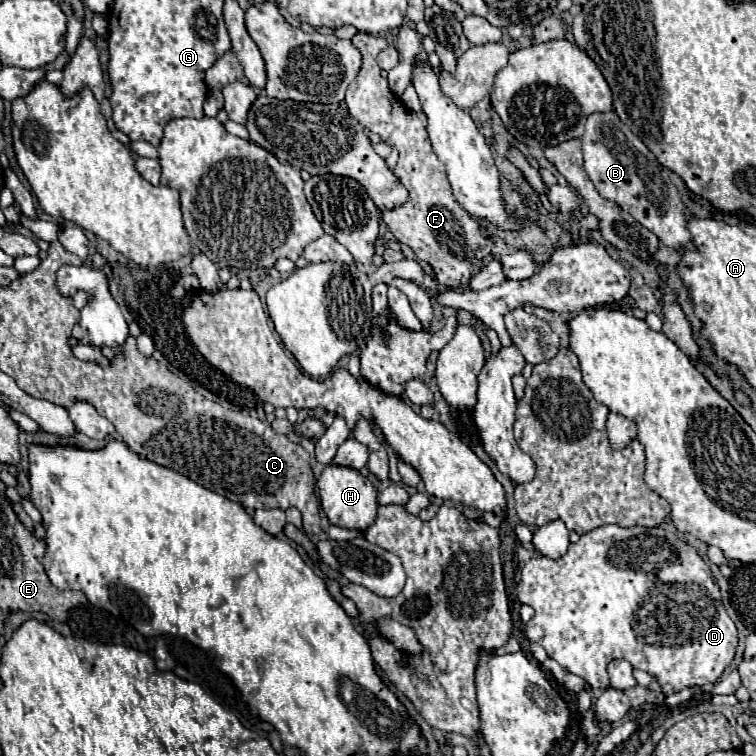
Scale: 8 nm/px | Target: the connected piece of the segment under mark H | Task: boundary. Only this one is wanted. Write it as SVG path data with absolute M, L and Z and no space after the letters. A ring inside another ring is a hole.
M328 465L318 477L318 495L320 495L320 505L332 525L338 525L344 529L366 531L376 521L376 509L378 509L376 495L378 493L374 485L370 483L370 479L360 475L360 471L356 469Z

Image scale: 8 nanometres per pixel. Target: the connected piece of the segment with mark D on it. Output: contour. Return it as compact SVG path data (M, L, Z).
M604 525L604 527L598 527L598 529L582 535L578 545L570 545L568 553L564 557L560 557L560 559L553 560L541 555L535 556L522 569L522 583L518 585L518 599L520 599L520 603L526 603L526 605L534 607L534 611L536 611L532 621L526 623L528 639L540 643L554 661L558 661L566 671L586 679L590 683L590 687L600 687L600 689L608 687L606 665L612 659L626 659L626 661L632 663L634 669L642 669L642 671L652 673L660 681L664 695L678 693L684 687L694 687L694 685L702 687L706 683L714 683L716 679L720 679L724 669L732 663L736 647L738 647L736 625L732 623L732 619L728 617L726 609L722 607L720 589L714 583L714 579L712 579L710 565L698 555L698 551L692 545L688 545L676 533L666 531L662 527L646 529L646 527L636 525L636 527L628 527L626 529L626 527L618 527L618 525Z

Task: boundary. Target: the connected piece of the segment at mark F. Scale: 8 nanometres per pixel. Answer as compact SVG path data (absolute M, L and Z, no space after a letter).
M358 33L352 37L352 43L362 53L362 69L358 77L350 83L346 91L348 111L368 129L382 137L384 143L396 147L400 151L398 165L394 175L402 181L402 185L410 193L410 201L398 209L384 211L382 219L394 237L412 247L418 255L418 261L426 261L432 265L434 275L444 285L460 285L466 283L472 273L476 275L482 269L482 257L492 253L492 241L484 235L486 231L474 221L464 207L454 199L450 183L446 179L444 163L432 151L428 131L426 131L426 115L410 111L390 89L388 81L382 79L380 67L376 63L376 55L388 47L384 37Z

